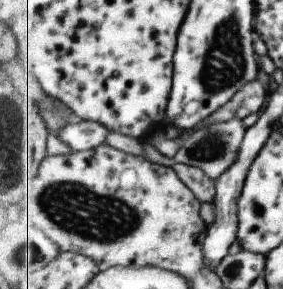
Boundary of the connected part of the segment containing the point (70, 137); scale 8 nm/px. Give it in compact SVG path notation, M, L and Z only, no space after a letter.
M84 120L66 125L60 131L59 137L72 151L85 152L89 149L98 149L98 147L104 145L110 133L111 131L106 125Z

